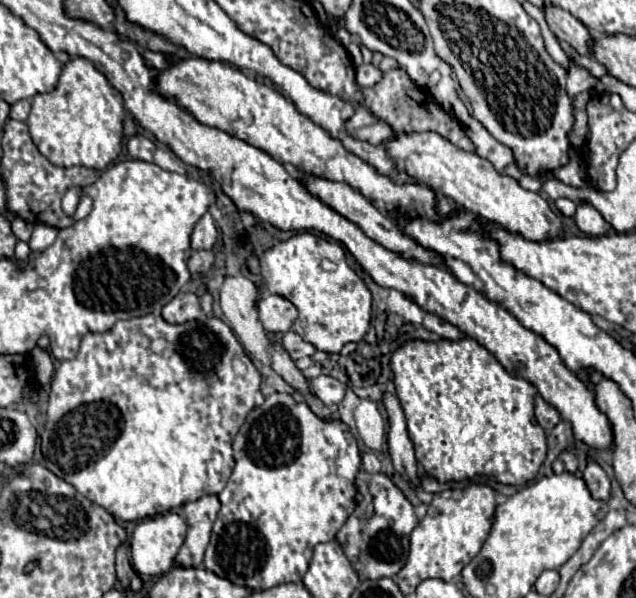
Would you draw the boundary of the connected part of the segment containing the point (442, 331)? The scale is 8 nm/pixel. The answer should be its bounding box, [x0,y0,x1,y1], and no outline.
[423,315,467,341]

